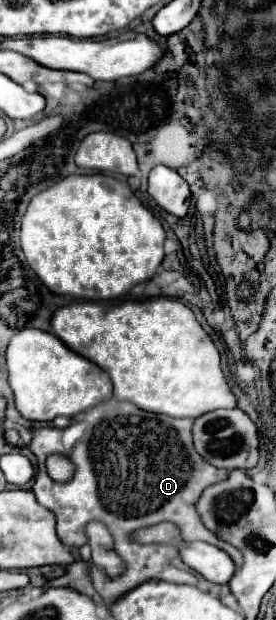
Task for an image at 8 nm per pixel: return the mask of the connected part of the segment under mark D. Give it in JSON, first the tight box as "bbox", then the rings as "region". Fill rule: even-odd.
{"bbox":[27,399,243,603],"region":[[[109,399],[85,411],[85,433],[67,451],[63,445],[63,431],[57,427],[31,427],[33,439],[27,445],[35,453],[39,469],[33,493],[37,501],[51,509],[57,517],[57,535],[63,545],[75,555],[87,543],[85,527],[89,521],[101,521],[109,529],[115,551],[127,563],[125,575],[109,579],[91,565],[91,579],[103,601],[111,603],[129,589],[149,579],[163,579],[171,583],[191,583],[191,579],[171,579],[171,559],[177,557],[173,545],[141,545],[131,541],[131,535],[143,527],[157,525],[163,521],[175,523],[181,531],[183,541],[205,541],[223,549],[237,569],[243,565],[239,549],[223,543],[219,537],[207,531],[195,511],[195,503],[203,493],[203,487],[217,483],[227,477],[227,471],[211,467],[205,459],[199,459],[191,443],[191,419],[169,417],[143,411],[133,403],[119,403]],[[51,453],[63,453],[75,463],[75,477],[67,483],[55,483],[49,479],[45,459]]]}

